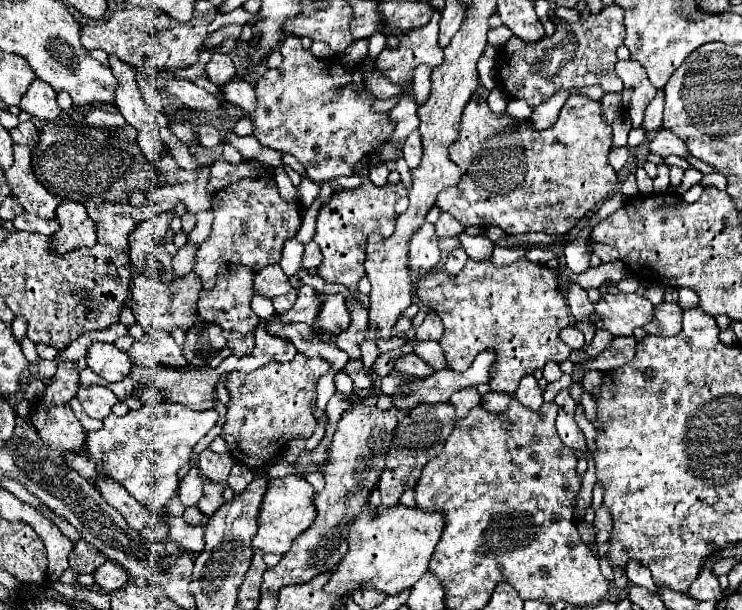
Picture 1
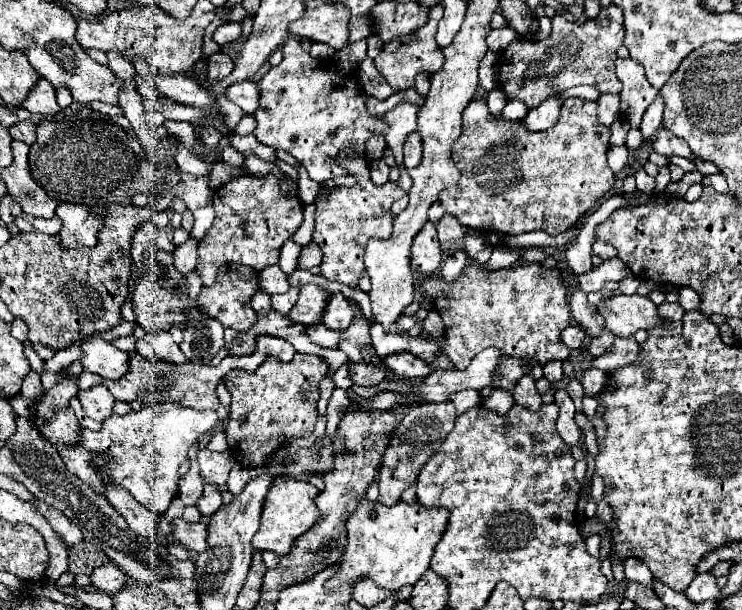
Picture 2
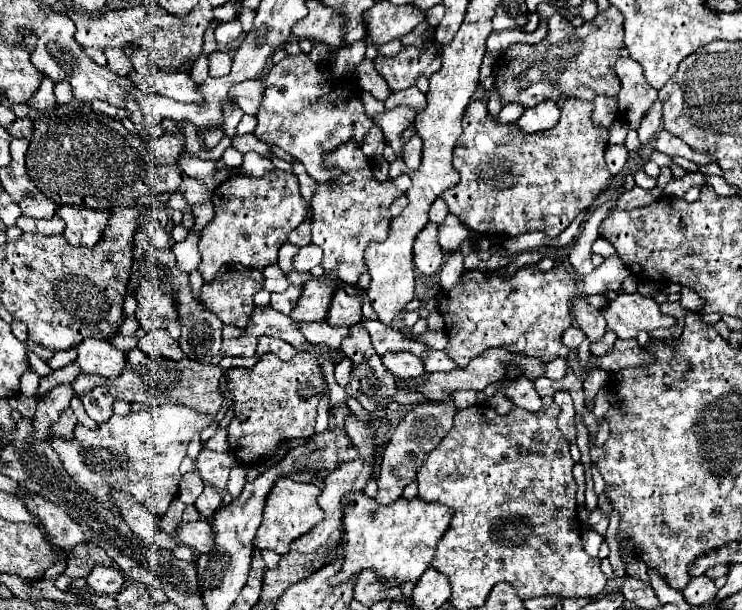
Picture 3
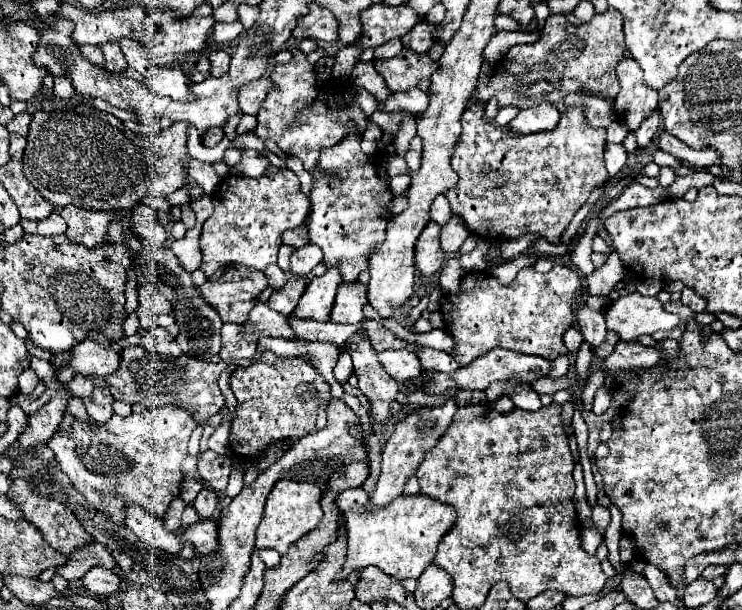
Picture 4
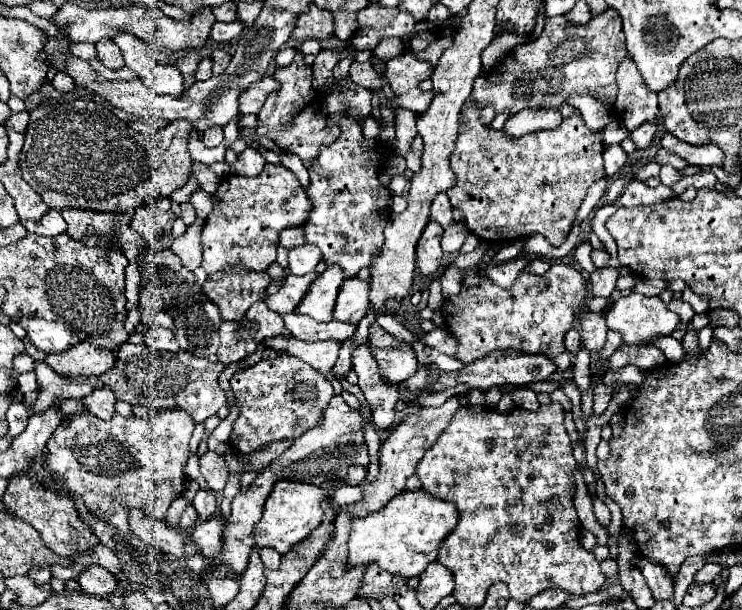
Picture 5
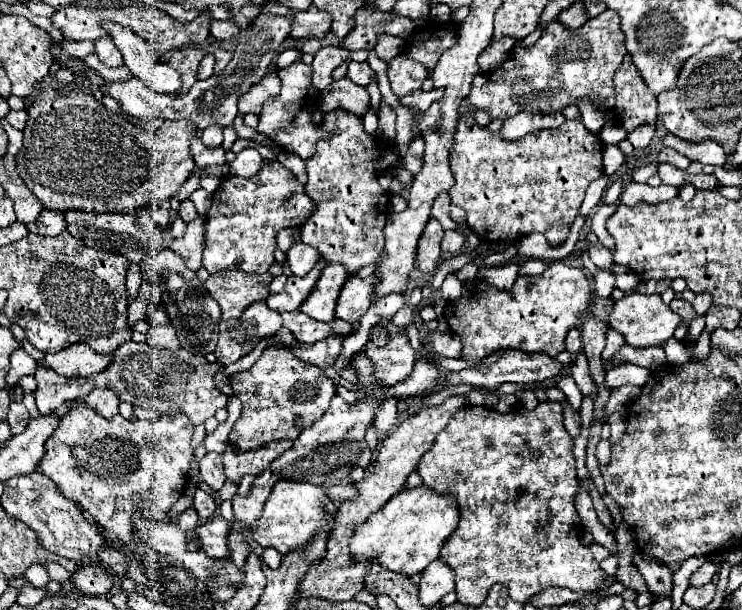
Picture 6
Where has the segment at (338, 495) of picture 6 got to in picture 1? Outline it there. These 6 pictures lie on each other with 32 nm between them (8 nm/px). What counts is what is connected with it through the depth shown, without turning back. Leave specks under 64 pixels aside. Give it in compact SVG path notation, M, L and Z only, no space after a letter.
M364 504L362 512L354 518L354 522L350 524L350 536L348 536L348 552L342 558L342 562L338 564L338 568L334 570L334 574L330 576L330 580L326 582L326 592L336 592L336 594L352 594L358 586L362 584L370 584L376 586L378 590L386 592L386 594L398 594L404 588L412 588L420 576L428 570L428 562L430 556L434 552L434 546L438 544L442 530L444 530L444 514L434 510L434 512L426 512L418 506L408 508L404 504L396 504L396 506L372 506L372 504Z

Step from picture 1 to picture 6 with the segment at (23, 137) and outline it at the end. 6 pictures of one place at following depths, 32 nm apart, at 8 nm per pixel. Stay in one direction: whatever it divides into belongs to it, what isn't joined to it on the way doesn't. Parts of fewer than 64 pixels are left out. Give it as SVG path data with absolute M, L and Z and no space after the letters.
M10 110L10 112L8 112L8 116L6 116L6 120L8 120L14 128L22 130L22 128L24 128L24 124L26 124L26 120L28 120L28 116L26 116L26 112L24 112L24 110Z

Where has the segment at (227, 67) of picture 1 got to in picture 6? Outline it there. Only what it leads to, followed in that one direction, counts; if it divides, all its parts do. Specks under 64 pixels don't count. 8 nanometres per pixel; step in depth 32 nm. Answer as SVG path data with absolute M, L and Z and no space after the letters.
M216 50L216 52L214 52L214 56L216 56L214 74L220 74L220 72L228 66L228 62L232 60L232 52L228 52L228 50Z

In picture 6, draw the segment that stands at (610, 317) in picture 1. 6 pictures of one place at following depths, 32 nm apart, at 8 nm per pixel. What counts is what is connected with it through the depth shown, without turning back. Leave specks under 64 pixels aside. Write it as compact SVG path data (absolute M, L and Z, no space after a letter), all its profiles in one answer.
M628 294L622 300L616 302L612 318L610 318L610 328L618 330L624 338L626 344L630 346L660 346L662 342L670 340L674 336L674 330L680 324L680 316L668 308L668 304L662 302L660 294Z

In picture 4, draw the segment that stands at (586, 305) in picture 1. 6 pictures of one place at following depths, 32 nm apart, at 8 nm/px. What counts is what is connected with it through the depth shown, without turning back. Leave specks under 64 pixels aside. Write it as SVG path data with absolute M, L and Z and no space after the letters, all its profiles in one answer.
M580 304L576 310L576 322L580 326L580 332L584 336L584 342L590 344L590 348L596 348L606 338L606 322L600 312L594 312L586 304Z

